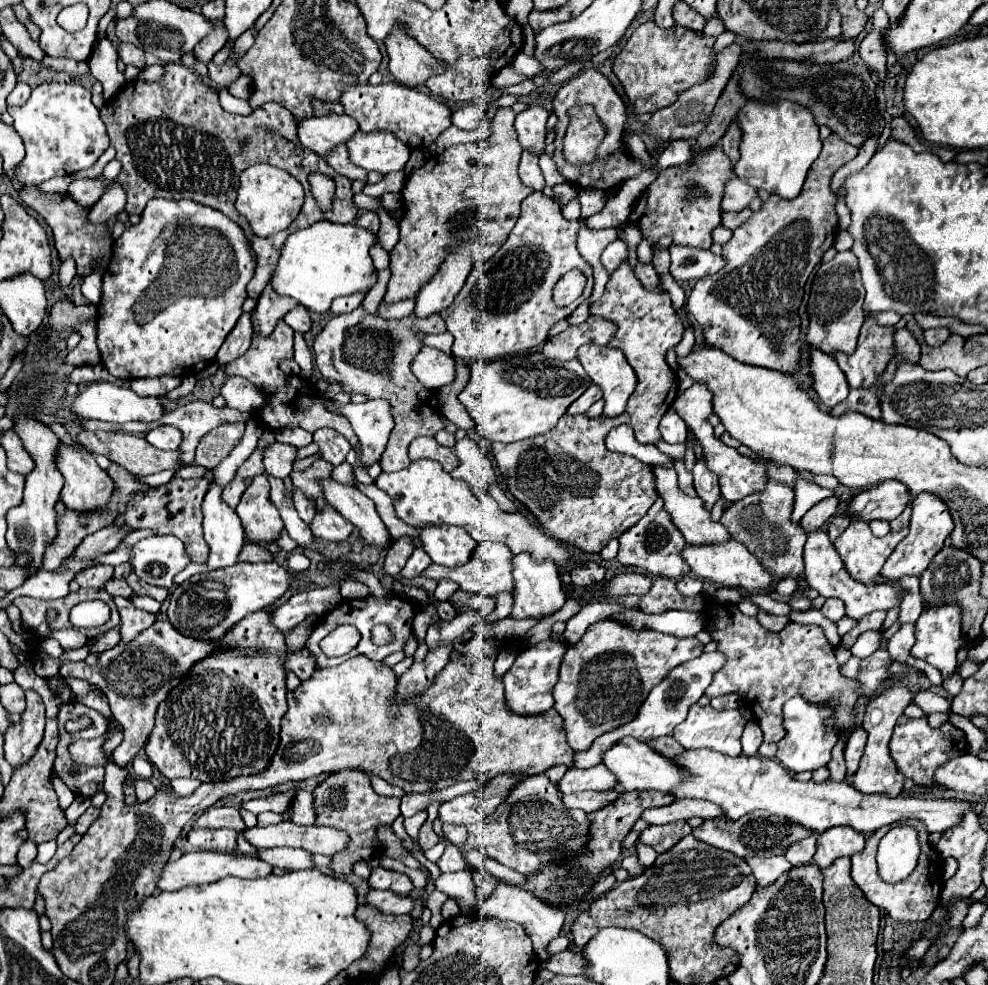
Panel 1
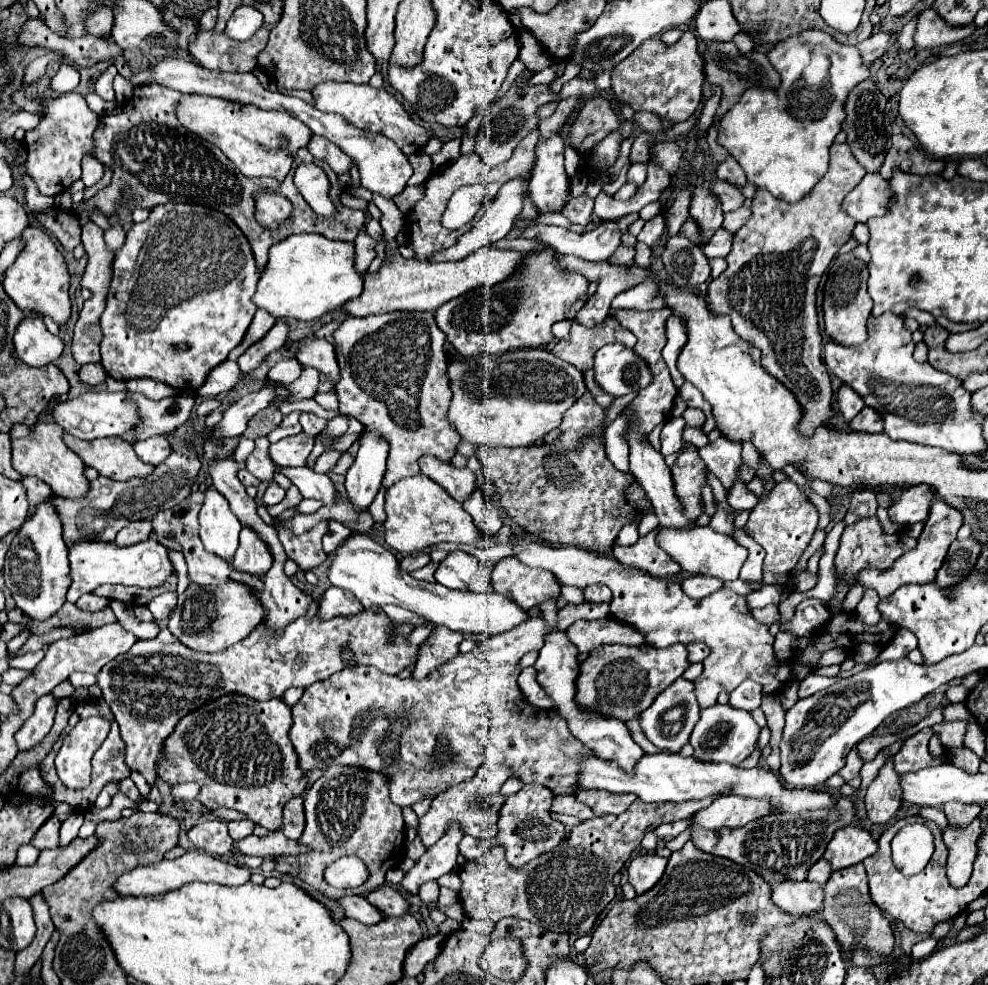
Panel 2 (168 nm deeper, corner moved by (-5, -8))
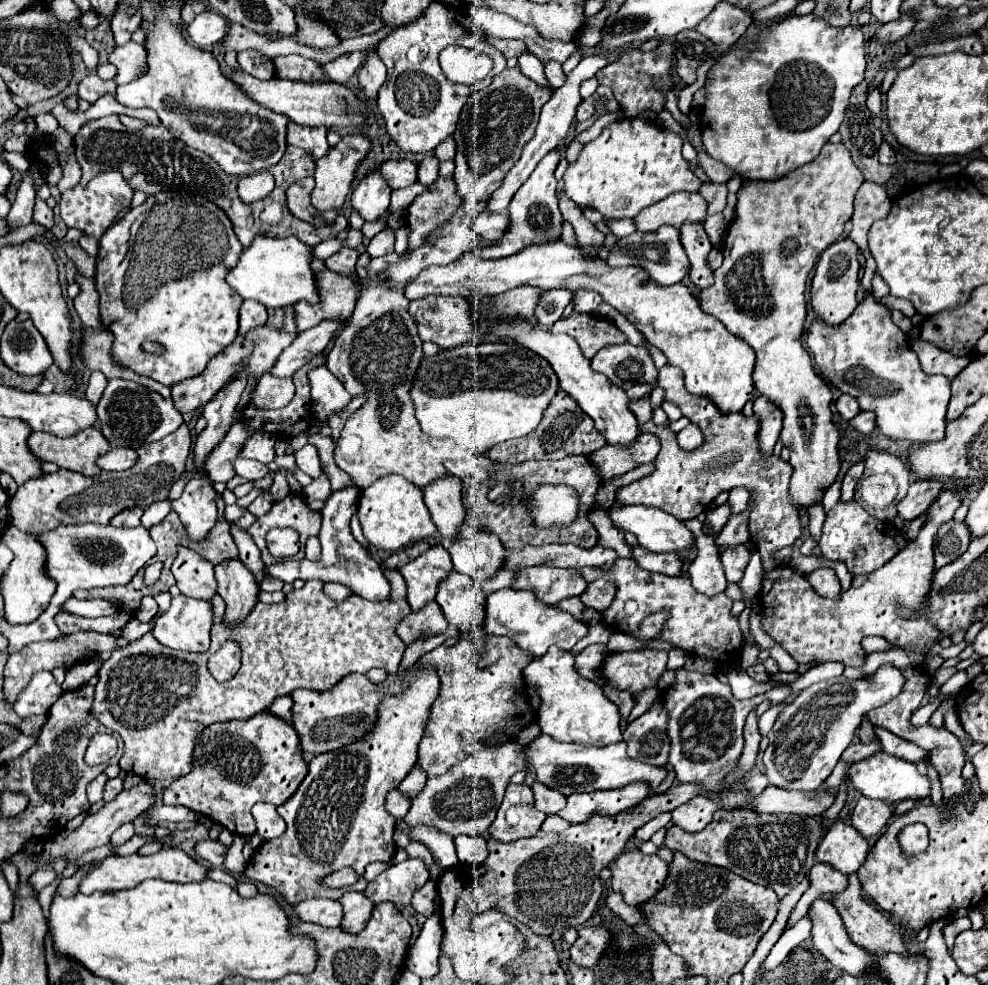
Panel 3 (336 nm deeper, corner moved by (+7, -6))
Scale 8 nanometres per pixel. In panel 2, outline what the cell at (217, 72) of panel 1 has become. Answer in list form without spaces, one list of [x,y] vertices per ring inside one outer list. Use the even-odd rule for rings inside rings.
[[[199,23],[195,31],[195,41],[189,43],[189,53],[207,69],[217,71],[251,71],[257,67],[257,55],[265,49],[269,39],[269,29],[261,27],[251,39],[239,43],[225,35],[203,31]]]

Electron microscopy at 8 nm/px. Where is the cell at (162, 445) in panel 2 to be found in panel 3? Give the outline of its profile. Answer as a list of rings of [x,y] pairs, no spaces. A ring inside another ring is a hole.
[[[111,449],[107,455],[103,455],[97,465],[103,469],[103,471],[125,471],[129,467],[133,467],[137,463],[137,451],[135,449]]]

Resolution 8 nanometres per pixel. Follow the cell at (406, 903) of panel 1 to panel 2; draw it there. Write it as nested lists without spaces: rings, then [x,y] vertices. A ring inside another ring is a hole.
[[[361,895],[341,897],[337,903],[343,907],[343,911],[345,911],[347,917],[359,919],[365,925],[373,925],[373,923],[377,923],[377,921],[383,919],[381,913],[377,913],[377,909],[373,909],[373,905],[369,905],[365,901],[365,897],[361,897]]]

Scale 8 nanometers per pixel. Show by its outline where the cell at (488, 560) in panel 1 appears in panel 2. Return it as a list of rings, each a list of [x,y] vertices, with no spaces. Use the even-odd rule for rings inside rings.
[[[515,557],[495,565],[493,589],[507,595],[523,609],[531,609],[541,605],[541,601],[557,599],[561,595],[561,585],[551,571],[527,567]]]

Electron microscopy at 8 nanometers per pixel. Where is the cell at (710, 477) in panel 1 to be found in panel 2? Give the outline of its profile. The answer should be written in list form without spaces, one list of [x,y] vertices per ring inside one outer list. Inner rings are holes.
[[[717,505],[717,513],[713,515],[709,527],[711,527],[713,531],[717,531],[717,533],[725,533],[725,535],[731,535],[731,537],[733,537],[733,533],[735,533],[733,517],[735,517],[735,515],[737,515],[737,511],[727,513],[727,511],[723,511],[723,509]]]

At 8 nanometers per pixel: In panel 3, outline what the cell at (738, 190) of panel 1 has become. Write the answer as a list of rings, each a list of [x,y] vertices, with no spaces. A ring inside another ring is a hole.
[[[679,191],[653,207],[645,207],[635,217],[635,223],[637,231],[657,231],[661,225],[681,227],[683,221],[703,221],[705,215],[705,199],[701,199],[701,193]]]

